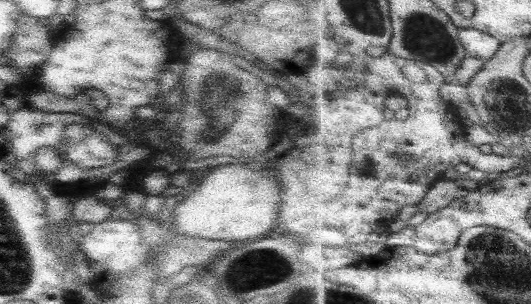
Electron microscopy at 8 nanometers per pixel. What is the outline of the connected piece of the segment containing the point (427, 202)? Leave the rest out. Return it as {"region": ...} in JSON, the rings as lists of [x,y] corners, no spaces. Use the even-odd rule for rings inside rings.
{"region":[[[441,177],[436,181],[426,196],[417,204],[420,212],[428,215],[449,207],[457,198],[469,195],[480,188],[477,180],[465,177],[463,179],[446,179]]]}

